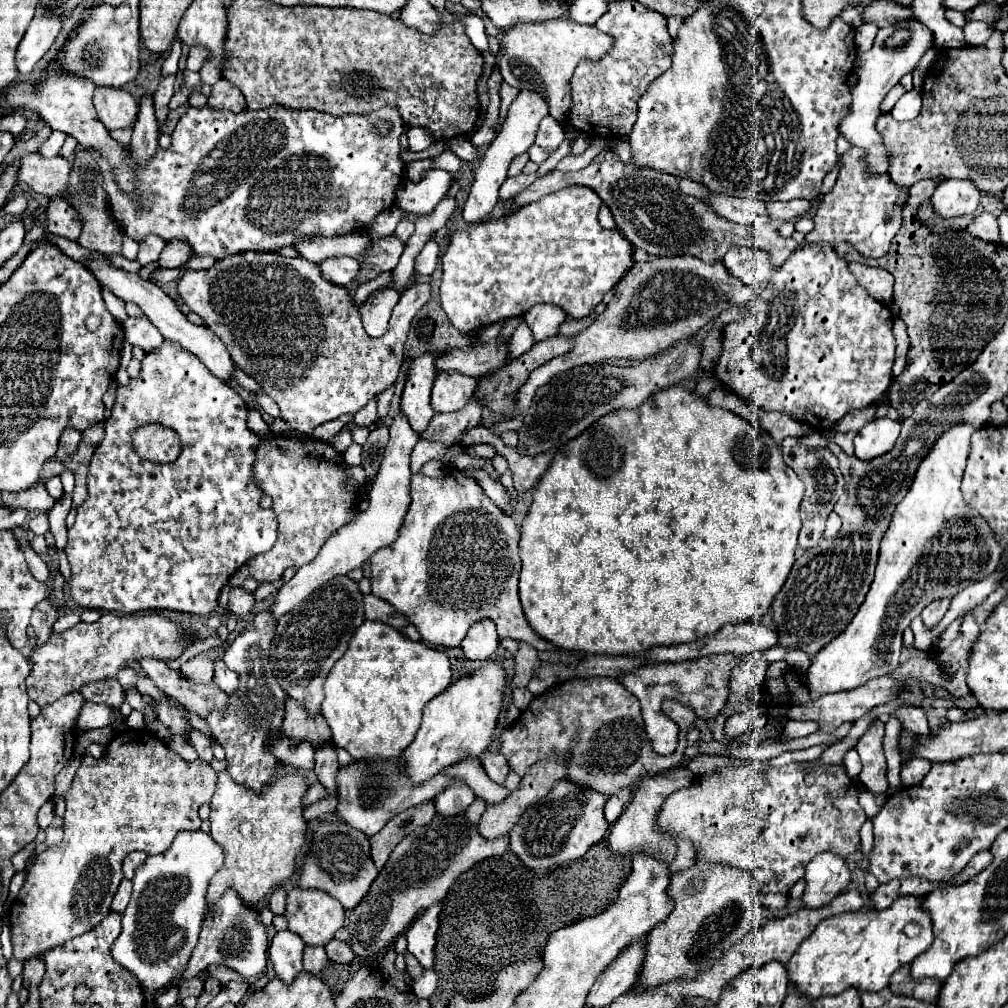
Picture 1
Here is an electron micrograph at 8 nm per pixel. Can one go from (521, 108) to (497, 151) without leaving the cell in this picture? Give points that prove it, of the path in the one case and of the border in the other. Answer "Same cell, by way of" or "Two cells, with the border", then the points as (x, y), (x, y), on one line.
Same cell, by way of (515, 131)

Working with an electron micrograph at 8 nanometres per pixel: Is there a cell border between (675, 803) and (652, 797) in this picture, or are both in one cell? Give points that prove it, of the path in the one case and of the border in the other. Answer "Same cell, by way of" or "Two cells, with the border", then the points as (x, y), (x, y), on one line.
Two cells, with the border (692, 781), (691, 785), (687, 788), (678, 790), (666, 798), (666, 801), (660, 808), (660, 812), (658, 812), (656, 827)

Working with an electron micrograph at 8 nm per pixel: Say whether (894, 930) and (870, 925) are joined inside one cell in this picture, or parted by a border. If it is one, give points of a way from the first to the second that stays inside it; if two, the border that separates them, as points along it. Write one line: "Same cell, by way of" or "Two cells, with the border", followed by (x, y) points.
Same cell, by way of (882, 940)

